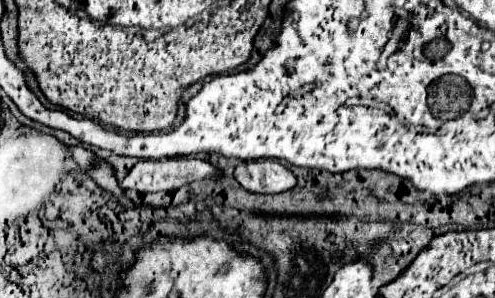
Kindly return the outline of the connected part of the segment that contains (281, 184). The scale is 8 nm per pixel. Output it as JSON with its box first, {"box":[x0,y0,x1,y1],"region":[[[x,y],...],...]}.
{"box":[236,160,296,194],"region":[[[254,160],[236,166],[236,180],[250,192],[278,194],[296,186],[294,174],[274,160]]]}

